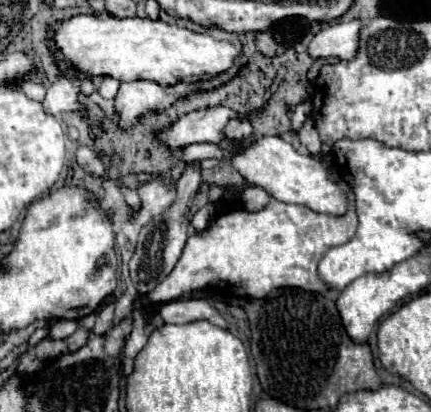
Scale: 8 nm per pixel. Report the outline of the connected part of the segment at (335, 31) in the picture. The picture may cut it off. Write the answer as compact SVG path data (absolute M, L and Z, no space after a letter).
M343 21L321 29L309 43L307 53L313 59L319 57L339 57L339 59L353 59L357 53L359 43L359 21Z

